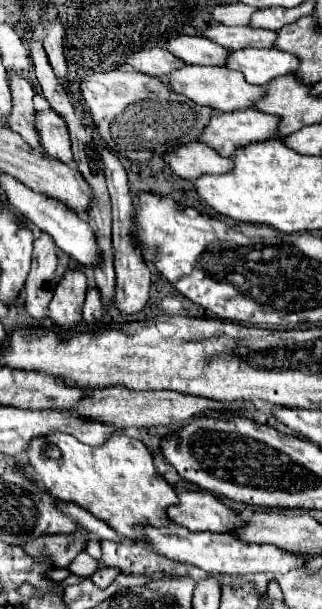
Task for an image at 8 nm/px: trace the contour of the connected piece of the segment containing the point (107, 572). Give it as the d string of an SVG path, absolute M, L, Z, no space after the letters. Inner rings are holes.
M103 567L103 569L97 569L97 571L91 575L91 581L93 581L99 589L107 589L119 573L121 573L119 569L113 569L113 567Z

